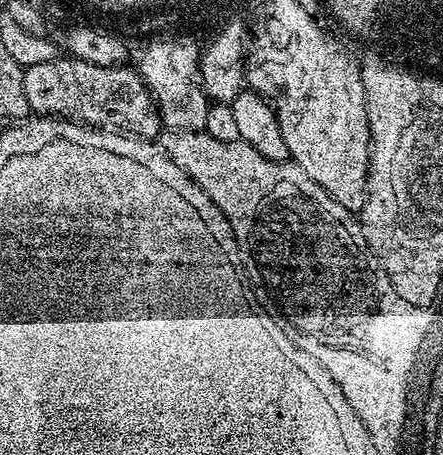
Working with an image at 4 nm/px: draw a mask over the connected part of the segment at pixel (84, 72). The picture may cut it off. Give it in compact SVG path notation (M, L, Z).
M58 55L54 61L24 66L23 91L34 114L56 115L139 138L156 138L156 133L163 129L161 114L157 112L144 77L136 68L128 67L121 63L105 68L70 55Z

